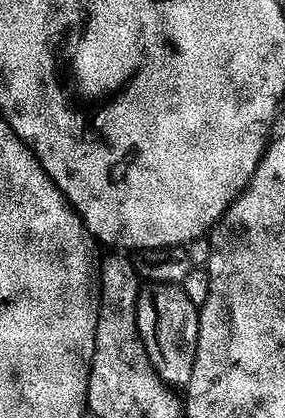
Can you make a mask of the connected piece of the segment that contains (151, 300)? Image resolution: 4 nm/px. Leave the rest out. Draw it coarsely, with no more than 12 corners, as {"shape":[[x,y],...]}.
{"shape":[[147,282],[137,328],[155,375],[186,388],[199,307],[182,285]]}

